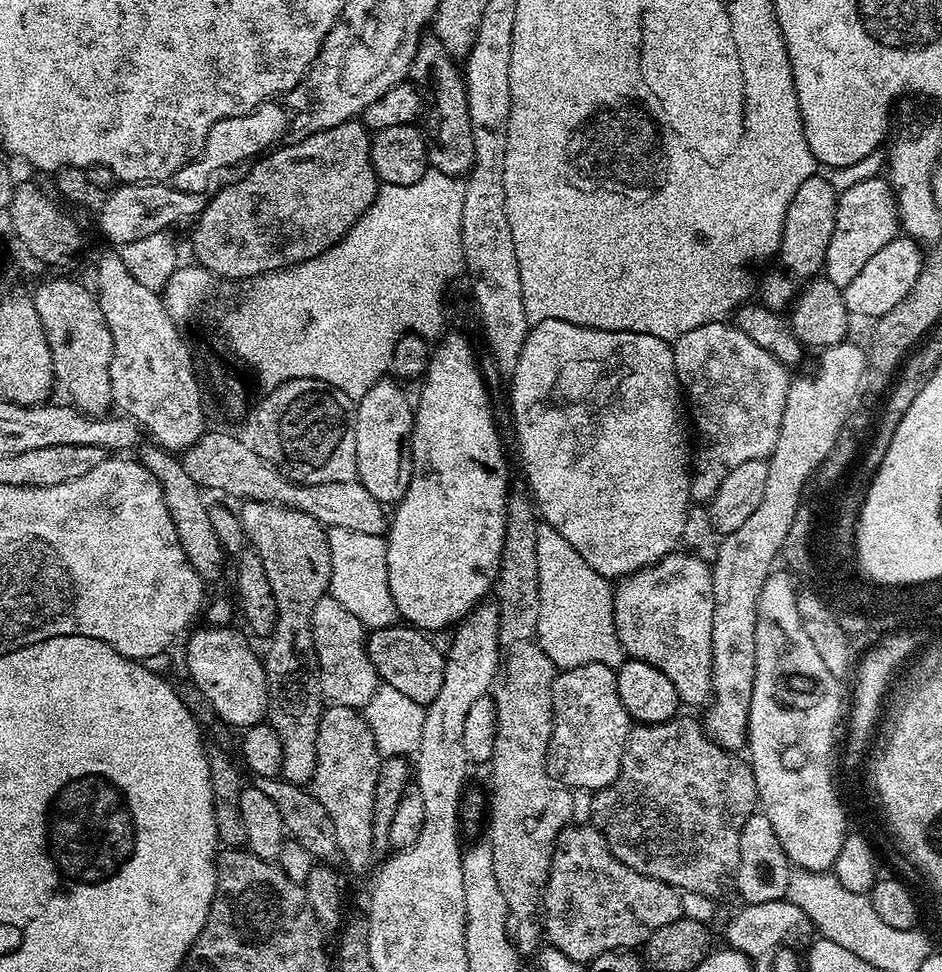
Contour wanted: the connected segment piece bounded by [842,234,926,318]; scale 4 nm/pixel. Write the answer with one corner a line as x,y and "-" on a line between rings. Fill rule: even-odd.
898,234
886,242
886,246
882,246
882,250
878,250
878,254
874,254
874,258
870,258
862,270
858,270
854,282
842,289
849,313
853,317
875,318
894,310
894,306
898,306
898,302
910,294
914,282
918,282
918,274
924,269
926,256
923,251
920,253
920,248
921,245
907,234

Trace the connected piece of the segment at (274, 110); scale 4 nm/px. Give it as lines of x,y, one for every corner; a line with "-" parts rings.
274,100
260,103
254,111
248,112
246,115
219,119
210,126
199,158
180,167
173,174
170,184
184,193
204,193
210,196
214,192
220,191
236,178
235,173
228,170
250,157
253,159
259,154
265,153
287,135
289,119
287,109

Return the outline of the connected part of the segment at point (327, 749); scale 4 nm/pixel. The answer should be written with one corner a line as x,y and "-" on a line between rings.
337,704
325,707
318,726
316,765
310,781
312,795
322,802
322,810
330,814
334,822
334,835
338,837
338,856
352,872
364,872
372,864
376,852
374,846
374,790
378,786
378,770
382,757
374,742
374,734
366,722
363,711

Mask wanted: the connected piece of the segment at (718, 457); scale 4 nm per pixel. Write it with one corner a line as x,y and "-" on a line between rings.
732,322
698,326
690,334
676,336
672,353
694,425
692,499
708,502
730,470
742,462
771,456
782,426
782,410
786,410
789,369
774,354
762,350
758,342
750,342

